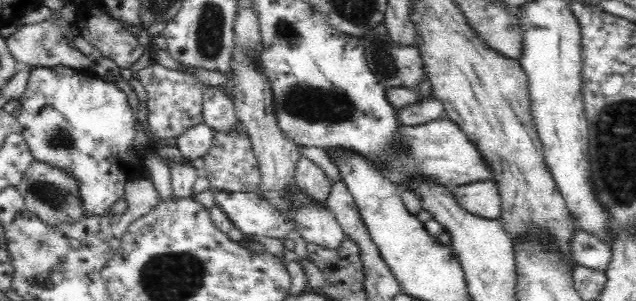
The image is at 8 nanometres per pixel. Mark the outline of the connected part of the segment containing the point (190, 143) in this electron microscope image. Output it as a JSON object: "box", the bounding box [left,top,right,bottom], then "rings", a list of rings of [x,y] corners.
{"box":[176,122,214,162],"rings":[[[200,122],[176,137],[176,148],[180,150],[182,157],[191,162],[204,158],[213,146],[212,141],[214,141],[213,129],[208,127],[208,124]]]}

